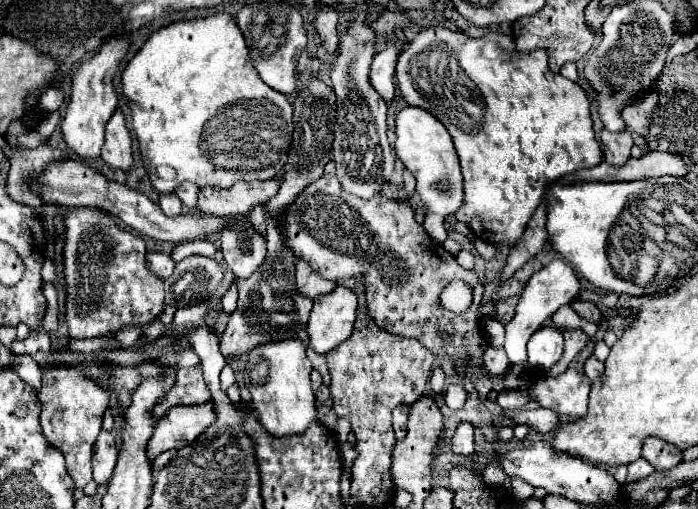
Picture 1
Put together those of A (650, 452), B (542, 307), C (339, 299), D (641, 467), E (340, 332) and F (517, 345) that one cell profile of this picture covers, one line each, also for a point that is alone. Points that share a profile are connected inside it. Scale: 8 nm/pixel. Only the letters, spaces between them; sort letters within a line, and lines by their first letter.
A
B F
C E
D

